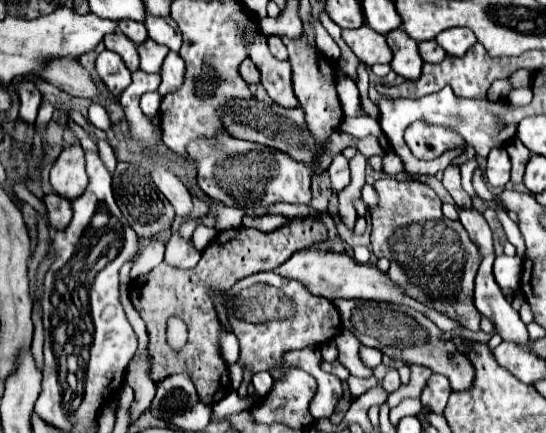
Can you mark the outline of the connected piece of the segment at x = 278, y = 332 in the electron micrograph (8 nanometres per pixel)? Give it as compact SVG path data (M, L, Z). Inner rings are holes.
M271 272L271 286L279 288L283 294L287 294L293 302L295 308L295 316L285 318L285 320L269 320L263 324L251 324L251 322L243 322L235 316L229 316L233 334L239 338L239 346L241 346L241 356L237 360L237 364L229 366L229 374L231 374L231 386L237 390L243 378L243 368L251 368L251 372L259 372L259 370L273 370L277 366L281 366L281 354L291 352L291 350L299 350L305 346L319 346L319 342L329 342L341 328L341 318L339 312L335 310L333 302L321 296L313 296L307 286L303 286L299 280L285 280L279 274Z

